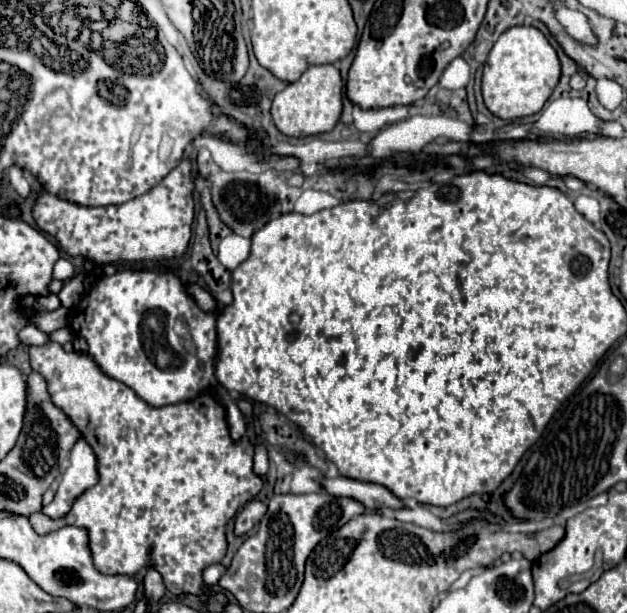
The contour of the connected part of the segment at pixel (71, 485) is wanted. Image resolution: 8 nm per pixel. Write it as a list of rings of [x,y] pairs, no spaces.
[[[80,438],[74,448],[70,450],[70,468],[64,472],[62,482],[58,486],[58,492],[54,500],[42,508],[42,512],[50,518],[62,518],[70,510],[72,502],[88,488],[92,488],[98,482],[98,468],[96,468],[96,456],[92,448],[86,444],[84,438]]]

